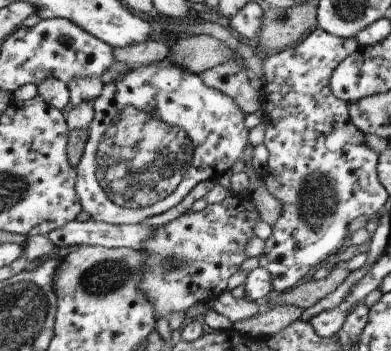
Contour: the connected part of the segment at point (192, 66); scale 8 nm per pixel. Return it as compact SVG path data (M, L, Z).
M207 34L179 37L168 59L197 75L231 61L235 55L229 45Z

